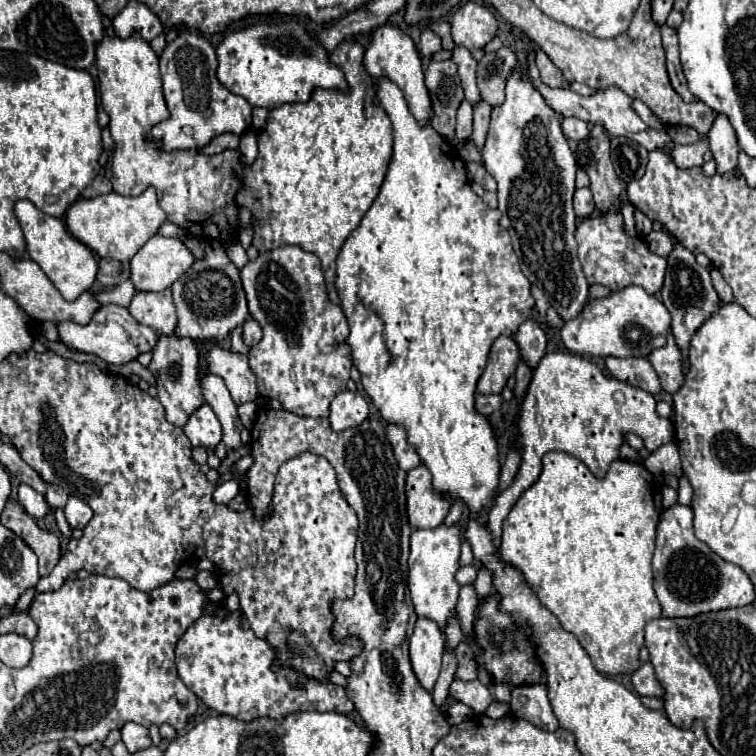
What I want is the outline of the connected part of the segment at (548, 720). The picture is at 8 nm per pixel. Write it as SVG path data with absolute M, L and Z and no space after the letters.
M527 685L515 687L511 691L511 711L519 719L533 723L543 731L557 731L559 723L549 703L545 685Z

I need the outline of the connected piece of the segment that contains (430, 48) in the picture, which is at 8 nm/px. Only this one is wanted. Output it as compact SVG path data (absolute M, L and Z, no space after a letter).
M423 31L419 39L419 51L423 57L431 57L435 51L441 51L441 39L433 31Z

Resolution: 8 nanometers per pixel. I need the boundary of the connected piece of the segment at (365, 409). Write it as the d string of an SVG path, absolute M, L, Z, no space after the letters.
M341 391L333 403L329 413L329 423L333 431L345 431L349 427L361 425L369 415L369 403L361 393Z

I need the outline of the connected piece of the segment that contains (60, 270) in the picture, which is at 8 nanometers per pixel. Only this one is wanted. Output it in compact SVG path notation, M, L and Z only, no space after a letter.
M23 199L15 205L15 215L25 233L29 257L45 271L45 275L53 281L53 285L59 289L59 293L63 295L65 301L75 301L83 291L93 287L97 269L99 269L97 257L85 243L81 243L67 231L65 223L61 219L45 215L27 199Z

